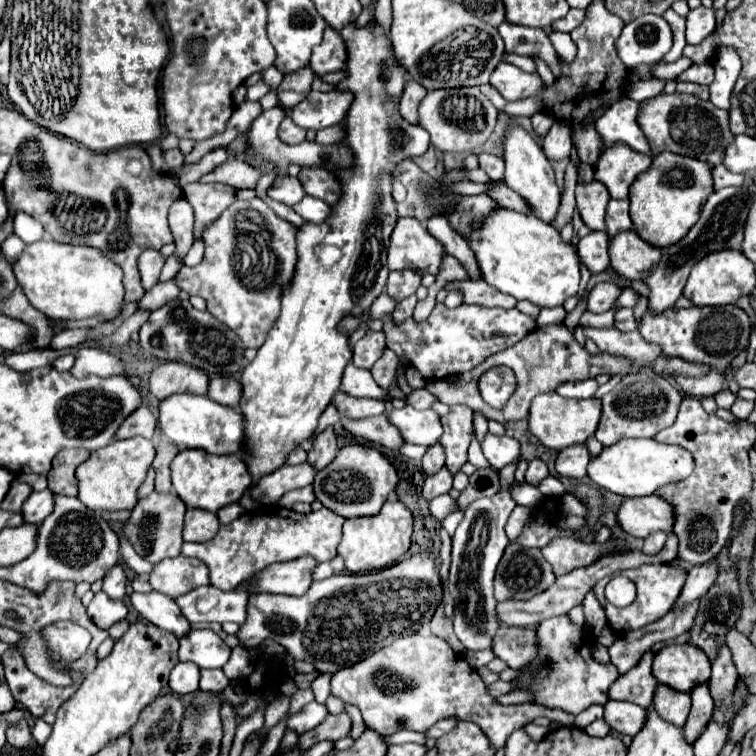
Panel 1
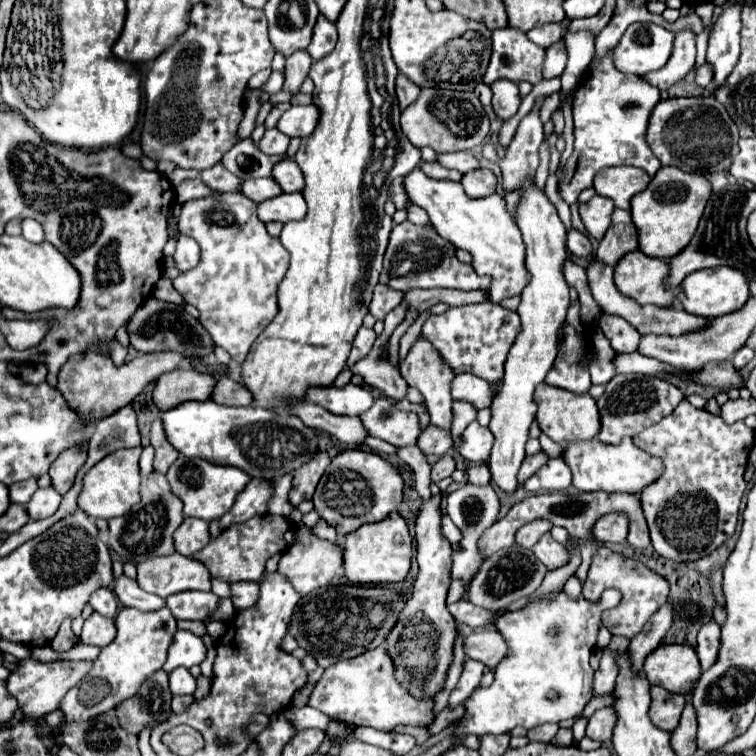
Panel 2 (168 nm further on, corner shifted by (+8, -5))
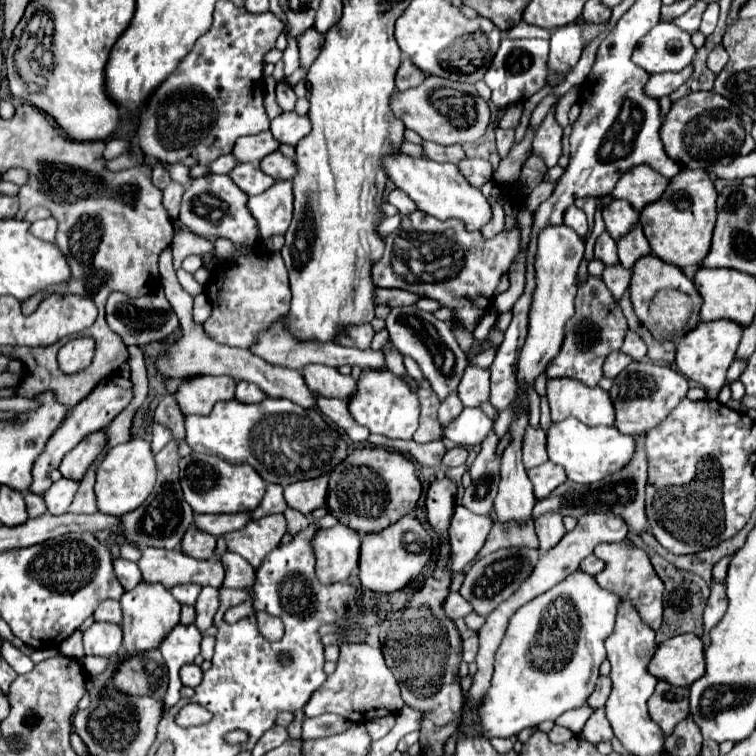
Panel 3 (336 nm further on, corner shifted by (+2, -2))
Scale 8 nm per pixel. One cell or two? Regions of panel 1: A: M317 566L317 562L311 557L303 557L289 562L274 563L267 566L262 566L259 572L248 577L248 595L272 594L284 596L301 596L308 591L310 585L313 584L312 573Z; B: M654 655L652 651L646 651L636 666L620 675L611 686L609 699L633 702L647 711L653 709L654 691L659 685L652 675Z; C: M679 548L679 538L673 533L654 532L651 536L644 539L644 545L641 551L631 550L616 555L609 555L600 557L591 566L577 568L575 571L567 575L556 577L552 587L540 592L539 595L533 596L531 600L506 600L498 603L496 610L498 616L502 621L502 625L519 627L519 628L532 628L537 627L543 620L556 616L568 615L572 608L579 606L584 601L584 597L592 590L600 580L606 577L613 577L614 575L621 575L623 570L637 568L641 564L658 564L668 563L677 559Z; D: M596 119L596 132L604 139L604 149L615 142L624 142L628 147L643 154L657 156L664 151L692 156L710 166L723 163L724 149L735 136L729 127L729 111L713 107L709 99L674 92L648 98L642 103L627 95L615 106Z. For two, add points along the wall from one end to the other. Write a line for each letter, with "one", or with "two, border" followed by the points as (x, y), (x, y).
A: one
B: one
C: two, border (669, 533), (662, 550), (658, 554), (647, 555), (641, 550)
D: two, border (640, 103), (636, 113), (636, 123), (645, 137), (651, 153)

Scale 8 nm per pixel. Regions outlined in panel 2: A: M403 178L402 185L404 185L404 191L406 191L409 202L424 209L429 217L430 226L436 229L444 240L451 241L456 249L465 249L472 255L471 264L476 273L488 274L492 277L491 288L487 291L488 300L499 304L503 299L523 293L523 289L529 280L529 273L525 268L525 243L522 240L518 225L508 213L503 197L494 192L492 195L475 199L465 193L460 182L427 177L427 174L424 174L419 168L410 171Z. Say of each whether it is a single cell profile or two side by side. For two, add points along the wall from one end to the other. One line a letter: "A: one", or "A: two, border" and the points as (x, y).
A: one

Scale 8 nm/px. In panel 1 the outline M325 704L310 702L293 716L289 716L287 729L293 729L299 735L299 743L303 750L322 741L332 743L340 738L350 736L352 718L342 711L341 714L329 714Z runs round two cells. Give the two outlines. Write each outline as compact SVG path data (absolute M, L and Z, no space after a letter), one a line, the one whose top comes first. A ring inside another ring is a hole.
M316 701L310 702L296 714L289 716L287 729L293 729L298 735L302 735L324 722L329 715L328 710L325 704Z
M342 711L341 714L329 714L324 722L321 722L316 728L311 728L308 732L299 735L299 743L303 750L310 749L311 746L318 744L322 741L330 741L332 743L340 738L350 736L352 730L352 718L349 714Z

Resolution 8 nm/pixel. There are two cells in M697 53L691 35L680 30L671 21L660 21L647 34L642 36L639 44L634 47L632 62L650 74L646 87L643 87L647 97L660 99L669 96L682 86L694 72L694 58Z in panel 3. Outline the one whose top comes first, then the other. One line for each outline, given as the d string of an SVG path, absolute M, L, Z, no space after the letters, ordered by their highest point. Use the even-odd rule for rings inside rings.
M660 21L639 40L631 60L647 74L678 73L693 63L696 53L690 34L671 21Z
M694 63L679 70L678 73L656 73L650 74L647 79L646 87L643 87L647 97L660 99L669 96L682 86L692 76L694 72Z

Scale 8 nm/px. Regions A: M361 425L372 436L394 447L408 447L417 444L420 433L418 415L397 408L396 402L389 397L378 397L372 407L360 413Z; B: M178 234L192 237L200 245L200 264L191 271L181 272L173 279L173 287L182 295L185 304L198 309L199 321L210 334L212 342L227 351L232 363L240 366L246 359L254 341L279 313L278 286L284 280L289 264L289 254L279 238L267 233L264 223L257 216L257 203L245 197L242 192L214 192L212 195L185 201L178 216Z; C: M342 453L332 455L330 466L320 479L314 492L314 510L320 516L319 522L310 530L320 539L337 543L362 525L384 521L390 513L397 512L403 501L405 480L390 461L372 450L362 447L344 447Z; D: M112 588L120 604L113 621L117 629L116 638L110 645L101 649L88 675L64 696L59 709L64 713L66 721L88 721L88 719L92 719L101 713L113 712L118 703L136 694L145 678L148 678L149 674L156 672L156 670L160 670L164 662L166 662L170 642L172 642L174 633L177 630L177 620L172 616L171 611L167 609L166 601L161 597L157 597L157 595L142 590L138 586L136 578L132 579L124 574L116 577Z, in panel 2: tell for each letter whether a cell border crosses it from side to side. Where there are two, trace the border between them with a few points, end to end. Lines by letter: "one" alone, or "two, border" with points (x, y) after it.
A: one
B: one
C: two, border (320, 518), (323, 518), (336, 531), (336, 536), (339, 540)
D: two, border (120, 606), (133, 606), (142, 610), (155, 610), (165, 606)

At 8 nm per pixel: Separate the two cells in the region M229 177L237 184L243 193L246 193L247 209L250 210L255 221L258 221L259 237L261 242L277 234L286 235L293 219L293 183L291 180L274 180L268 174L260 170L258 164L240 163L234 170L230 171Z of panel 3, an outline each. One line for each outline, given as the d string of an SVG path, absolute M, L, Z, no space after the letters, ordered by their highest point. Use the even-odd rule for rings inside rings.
M240 163L230 171L229 177L248 196L262 194L277 182L268 174L263 173L259 165L255 163Z
M277 181L262 194L247 198L247 209L258 221L261 242L277 234L286 235L293 219L293 183Z

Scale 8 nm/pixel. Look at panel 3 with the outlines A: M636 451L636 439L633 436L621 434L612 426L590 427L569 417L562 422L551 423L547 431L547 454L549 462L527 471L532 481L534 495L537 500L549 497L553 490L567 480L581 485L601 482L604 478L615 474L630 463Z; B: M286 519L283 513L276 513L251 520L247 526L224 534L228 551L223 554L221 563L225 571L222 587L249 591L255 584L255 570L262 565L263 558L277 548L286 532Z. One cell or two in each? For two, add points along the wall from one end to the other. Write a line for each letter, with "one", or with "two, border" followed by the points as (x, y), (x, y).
A: two, border (549, 461), (551, 460), (560, 465), (567, 479)
B: two, border (228, 551), (238, 553), (255, 569)

